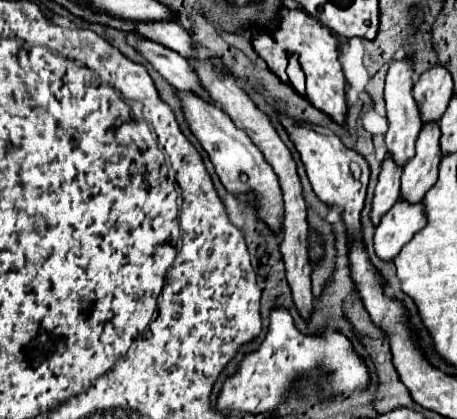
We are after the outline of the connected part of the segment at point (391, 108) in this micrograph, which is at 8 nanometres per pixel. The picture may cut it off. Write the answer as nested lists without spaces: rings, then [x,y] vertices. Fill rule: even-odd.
[[[409,58],[391,62],[391,68],[387,72],[387,82],[385,82],[385,102],[387,102],[387,118],[389,118],[385,148],[389,158],[395,160],[399,166],[405,166],[411,160],[411,156],[415,156],[415,140],[421,130],[419,108],[415,106],[415,98],[411,90],[413,90],[413,62]]]

